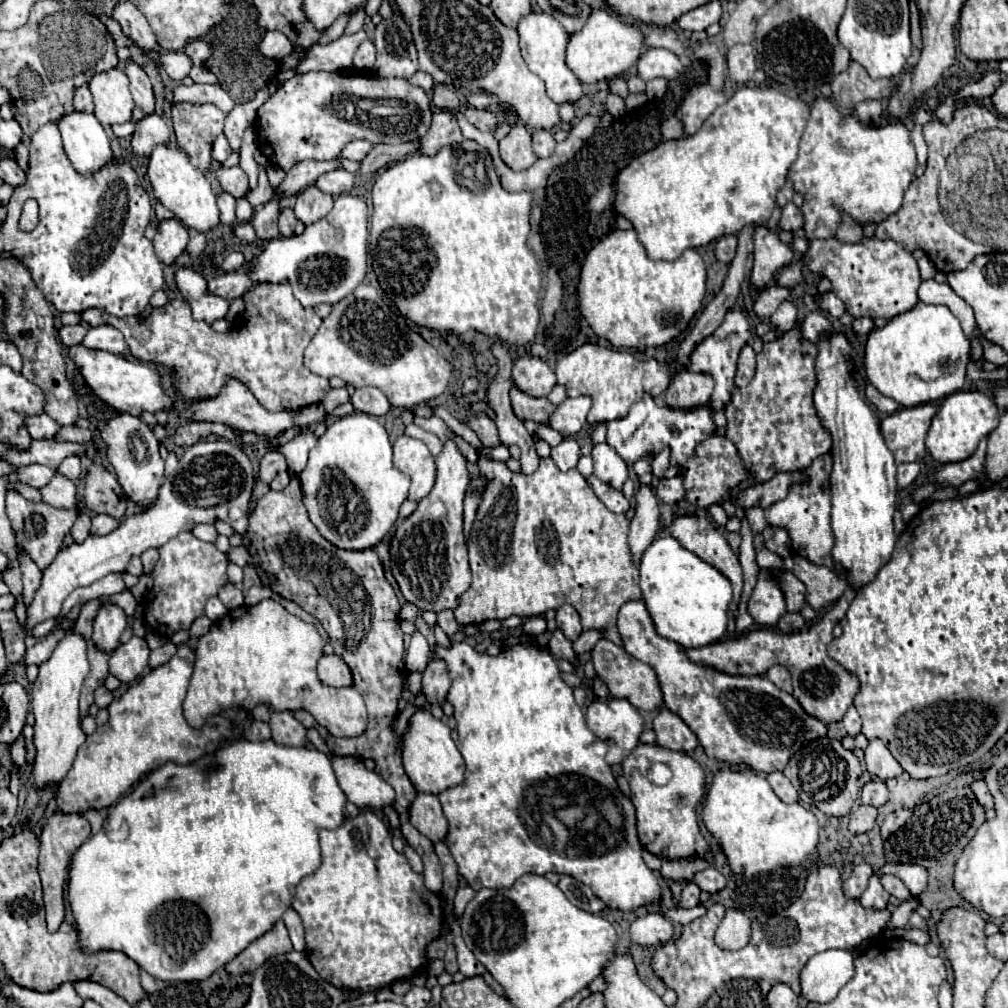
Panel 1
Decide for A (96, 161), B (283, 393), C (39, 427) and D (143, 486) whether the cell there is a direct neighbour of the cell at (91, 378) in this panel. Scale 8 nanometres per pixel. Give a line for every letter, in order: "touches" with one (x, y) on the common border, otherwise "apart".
A: apart
B: touches (139, 360)
C: apart
D: touches (125, 412)

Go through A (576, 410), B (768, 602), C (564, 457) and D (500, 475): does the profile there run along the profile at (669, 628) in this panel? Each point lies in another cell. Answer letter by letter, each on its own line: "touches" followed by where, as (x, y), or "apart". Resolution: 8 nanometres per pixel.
A: apart
B: apart
C: apart
D: touches (639, 580)

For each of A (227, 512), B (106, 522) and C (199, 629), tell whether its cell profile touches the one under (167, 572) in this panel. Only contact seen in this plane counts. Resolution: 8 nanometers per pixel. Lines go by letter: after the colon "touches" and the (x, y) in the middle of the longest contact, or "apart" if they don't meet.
A: touches (174, 536)
B: apart
C: touches (195, 620)

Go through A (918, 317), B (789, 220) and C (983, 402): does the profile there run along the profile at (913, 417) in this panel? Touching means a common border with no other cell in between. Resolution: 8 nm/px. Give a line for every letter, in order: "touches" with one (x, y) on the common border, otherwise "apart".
A: touches (919, 404)
B: apart
C: touches (928, 429)

